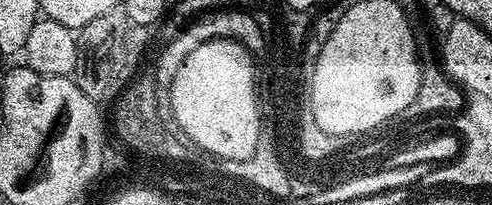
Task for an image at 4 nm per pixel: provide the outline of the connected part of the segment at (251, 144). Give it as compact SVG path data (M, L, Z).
M215 36L209 42L201 41L190 55L187 65L178 68L180 74L176 79L175 105L180 122L183 122L184 129L188 130L198 142L204 143L209 150L215 150L215 157L224 154L229 160L246 160L251 157L259 144L256 112L252 101L252 73L250 73L253 55L249 54L242 44L221 36Z

